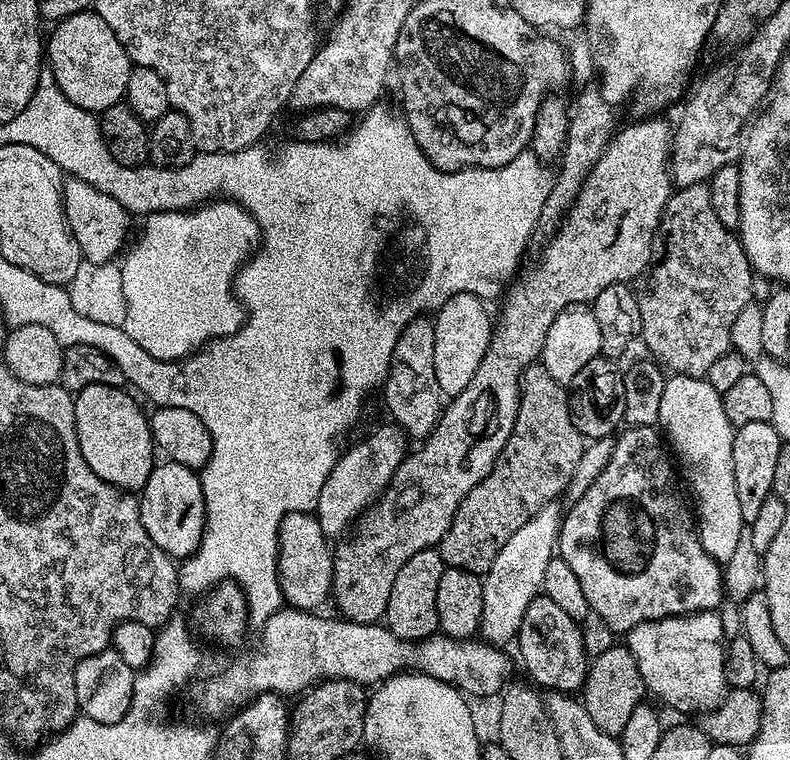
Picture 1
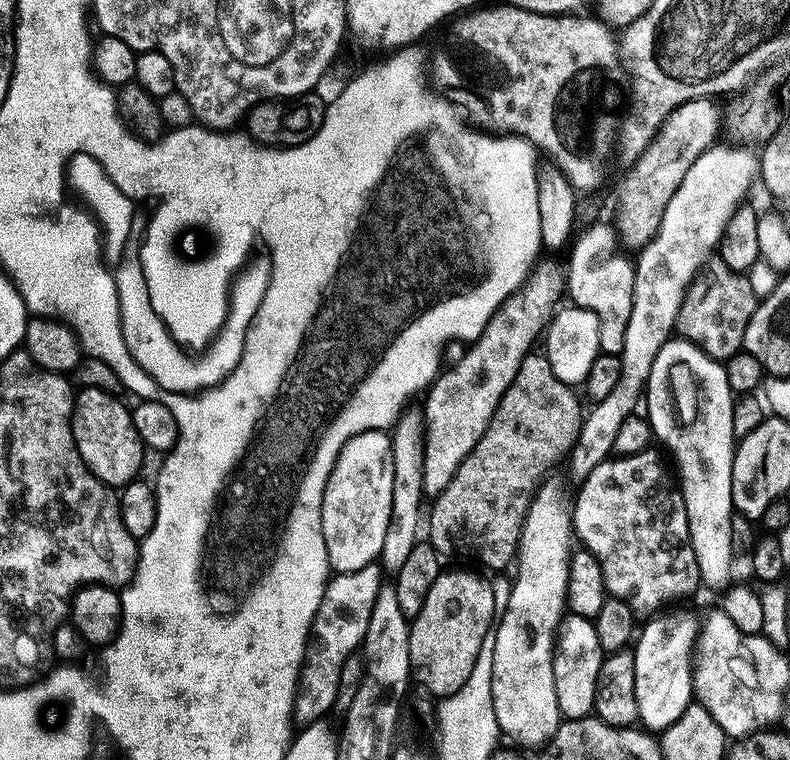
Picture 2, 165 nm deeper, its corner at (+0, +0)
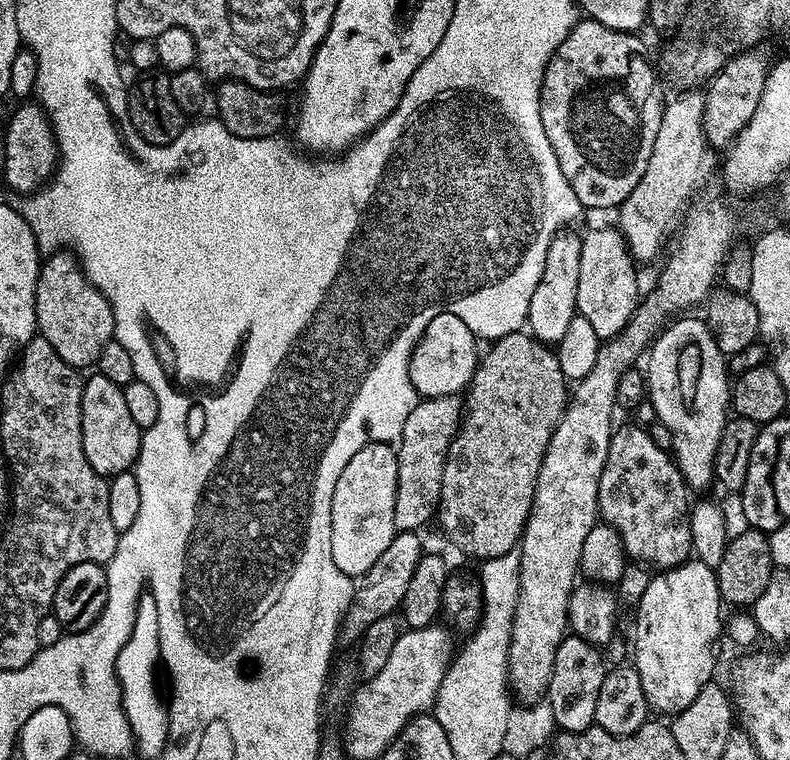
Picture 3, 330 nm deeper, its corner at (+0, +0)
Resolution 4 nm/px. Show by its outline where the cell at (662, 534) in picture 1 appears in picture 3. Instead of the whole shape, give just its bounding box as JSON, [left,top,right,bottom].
[598,424,693,570]

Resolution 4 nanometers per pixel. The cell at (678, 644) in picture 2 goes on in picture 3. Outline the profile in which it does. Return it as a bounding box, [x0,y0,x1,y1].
[634,558,722,714]

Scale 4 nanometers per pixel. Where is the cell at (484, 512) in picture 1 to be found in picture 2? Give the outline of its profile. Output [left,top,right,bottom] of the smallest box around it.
[427,354,582,568]

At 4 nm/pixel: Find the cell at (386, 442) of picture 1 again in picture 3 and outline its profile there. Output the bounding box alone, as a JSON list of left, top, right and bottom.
[330,442,398,578]

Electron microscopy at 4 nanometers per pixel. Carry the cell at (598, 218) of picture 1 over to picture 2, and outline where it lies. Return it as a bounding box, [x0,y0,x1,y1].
[614,98,722,248]

